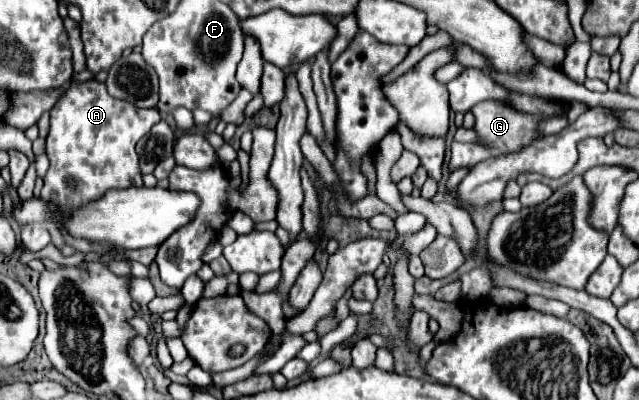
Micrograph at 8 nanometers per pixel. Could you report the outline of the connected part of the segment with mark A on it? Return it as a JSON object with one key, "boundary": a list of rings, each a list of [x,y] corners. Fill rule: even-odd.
{"boundary":[[[72,80],[50,110],[50,134],[46,138],[50,168],[44,176],[42,198],[62,204],[64,210],[72,210],[102,198],[112,188],[142,186],[134,146],[156,122],[160,122],[156,108],[134,108],[128,102],[116,100],[98,80]]]}

